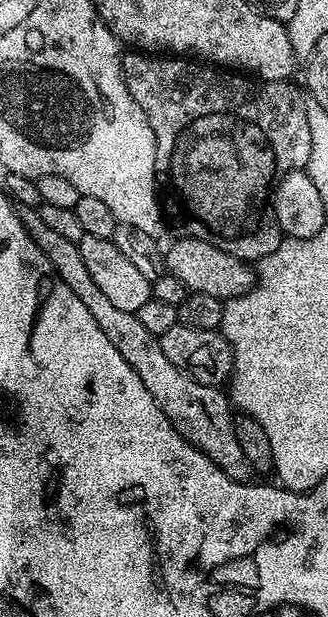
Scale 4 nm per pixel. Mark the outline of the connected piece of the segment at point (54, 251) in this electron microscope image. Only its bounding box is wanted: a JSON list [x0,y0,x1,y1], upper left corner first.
[18,208,255,481]

